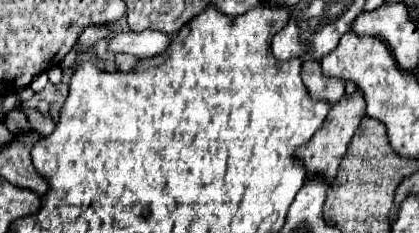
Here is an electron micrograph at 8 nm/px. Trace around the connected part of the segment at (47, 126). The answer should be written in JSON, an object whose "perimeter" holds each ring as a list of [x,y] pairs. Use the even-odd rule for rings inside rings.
{"perimeter":[[[26,109],[25,113],[30,123],[31,129],[37,131],[40,135],[49,135],[53,132],[56,123],[52,120],[50,115],[43,115],[37,109]]]}

